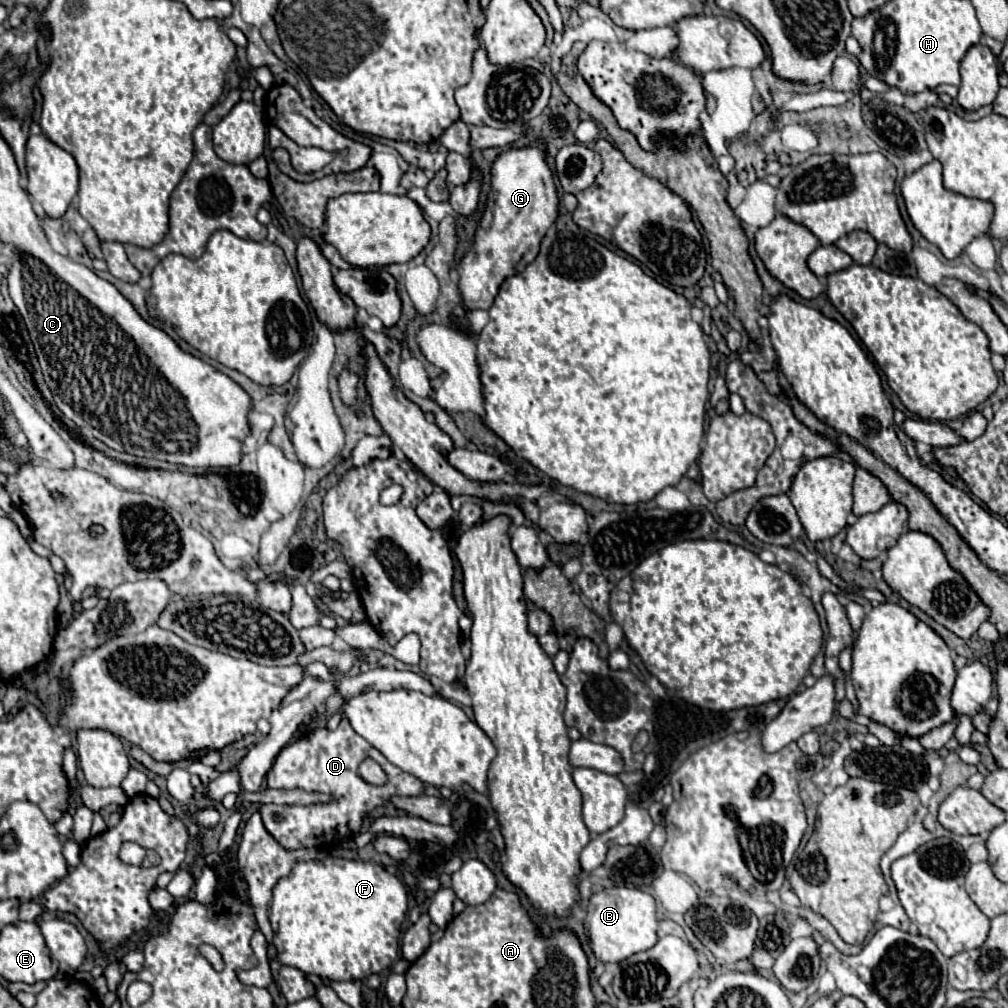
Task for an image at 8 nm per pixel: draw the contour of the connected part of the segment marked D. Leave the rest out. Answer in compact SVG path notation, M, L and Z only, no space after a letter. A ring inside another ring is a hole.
M346 718L340 720L336 730L316 728L312 734L296 740L294 744L288 744L276 756L274 766L266 776L266 782L268 782L268 788L282 788L282 790L300 788L306 792L322 792L330 796L330 802L326 804L308 804L308 806L262 804L260 806L260 814L266 830L286 850L298 850L298 848L324 850L328 844L330 848L338 846L340 842L360 834L362 820L376 806L388 806L390 798L394 796L420 796L424 792L424 784L418 778L390 764L372 744L368 744L362 736L354 732L354 728L348 724ZM366 758L374 758L386 772L388 782L384 786L368 784L358 776L358 766ZM274 812L284 816L282 822L276 822L272 818Z

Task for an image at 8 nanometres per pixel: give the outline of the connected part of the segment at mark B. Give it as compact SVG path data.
M604 888L592 894L584 926L590 932L590 948L594 950L596 958L600 958L602 962L622 962L630 954L648 950L656 944L656 902L648 892L642 892L638 888Z

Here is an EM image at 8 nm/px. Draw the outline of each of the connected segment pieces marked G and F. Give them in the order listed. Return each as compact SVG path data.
M538 140L528 148L512 148L504 154L500 154L496 158L496 162L492 164L492 192L490 192L488 206L484 210L482 222L478 226L474 246L464 256L462 264L458 266L458 274L460 274L458 288L462 294L464 310L468 310L468 312L478 310L478 308L488 310L498 294L500 284L508 276L520 274L526 268L526 264L530 264L538 256L540 242L556 218L558 218L558 196L556 196L552 172L544 160L544 144Z
M324 858L324 860L298 862L294 866L294 870L286 878L280 878L278 884L274 886L274 896L270 902L270 924L274 930L272 942L278 950L278 960L286 966L294 966L306 974L316 974L320 978L330 978L336 982L366 980L370 974L380 974L382 970L386 970L398 958L398 948L400 948L398 938L400 938L400 930L402 930L402 922L406 918L406 912L408 912L408 886L404 882L400 882L400 878L396 874L390 874L388 870L384 870L384 866L380 866L380 864L364 862L364 860L346 860L346 858Z

